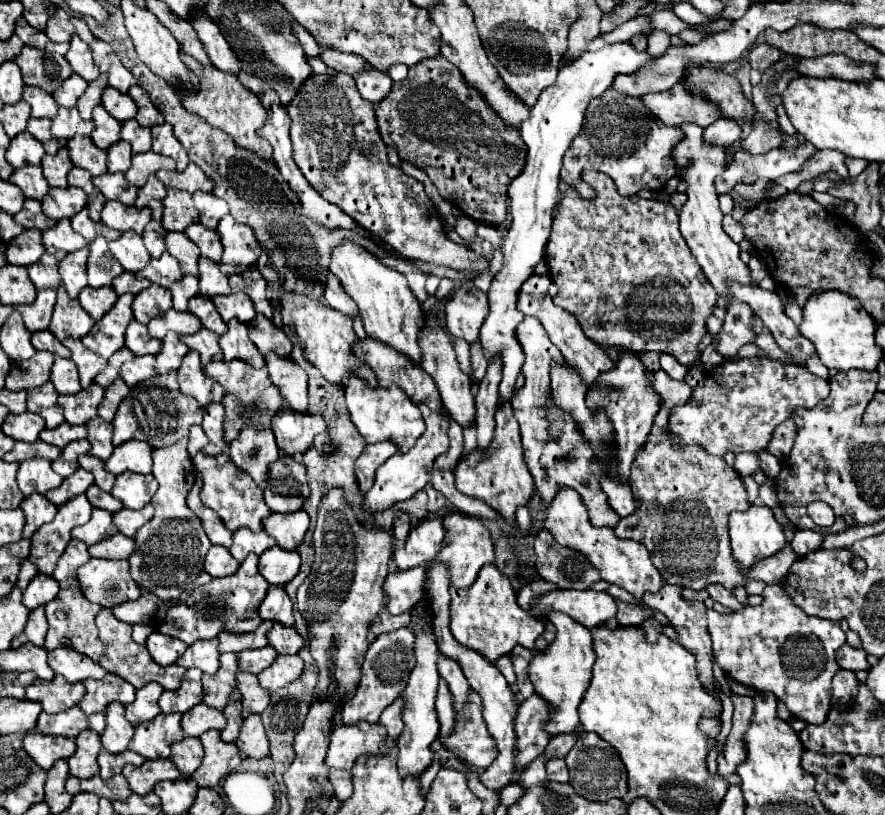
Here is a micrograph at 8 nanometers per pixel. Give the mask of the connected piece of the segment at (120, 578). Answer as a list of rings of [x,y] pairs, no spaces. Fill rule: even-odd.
[[[89,559],[79,567],[77,579],[83,595],[101,607],[113,607],[121,601],[137,599],[141,595],[139,585],[129,573],[127,559]]]

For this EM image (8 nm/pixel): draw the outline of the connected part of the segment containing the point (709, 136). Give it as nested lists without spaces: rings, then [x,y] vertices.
[[[719,119],[715,123],[711,123],[709,127],[705,127],[703,131],[703,139],[707,145],[715,145],[721,149],[727,149],[729,145],[733,145],[737,139],[741,137],[741,127],[737,121],[729,121],[729,119]]]

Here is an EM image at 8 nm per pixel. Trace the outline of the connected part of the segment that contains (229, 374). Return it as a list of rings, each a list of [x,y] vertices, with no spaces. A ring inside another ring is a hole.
[[[217,361],[205,365],[205,373],[213,375],[215,381],[219,381],[225,389],[225,397],[221,399],[221,405],[225,407],[225,423],[223,423],[223,435],[225,443],[231,443],[239,437],[243,427],[271,427],[271,419],[283,409],[283,397],[275,385],[269,385],[265,381],[263,371],[251,373],[249,365],[245,361]]]

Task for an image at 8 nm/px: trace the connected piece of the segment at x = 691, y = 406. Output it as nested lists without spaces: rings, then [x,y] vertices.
[[[729,357],[723,363],[713,365],[709,373],[705,373],[703,385],[693,387],[691,399],[683,407],[673,407],[667,431],[677,451],[693,441],[715,457],[725,457],[727,453],[739,455],[743,451],[761,451],[769,445],[775,427],[791,419],[797,407],[815,407],[825,397],[829,397],[829,381],[809,373],[805,365],[789,365],[767,357],[751,357],[751,359]]]

